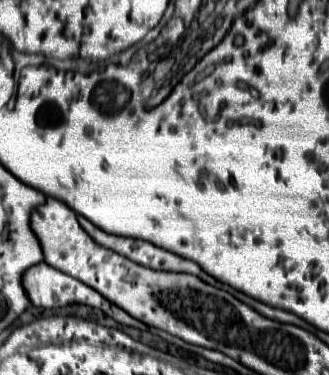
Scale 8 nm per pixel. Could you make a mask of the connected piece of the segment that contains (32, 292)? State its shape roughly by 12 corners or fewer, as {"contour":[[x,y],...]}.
{"contour":[[46,262],[24,274],[38,308],[86,304],[120,324],[154,332],[94,288]]}

